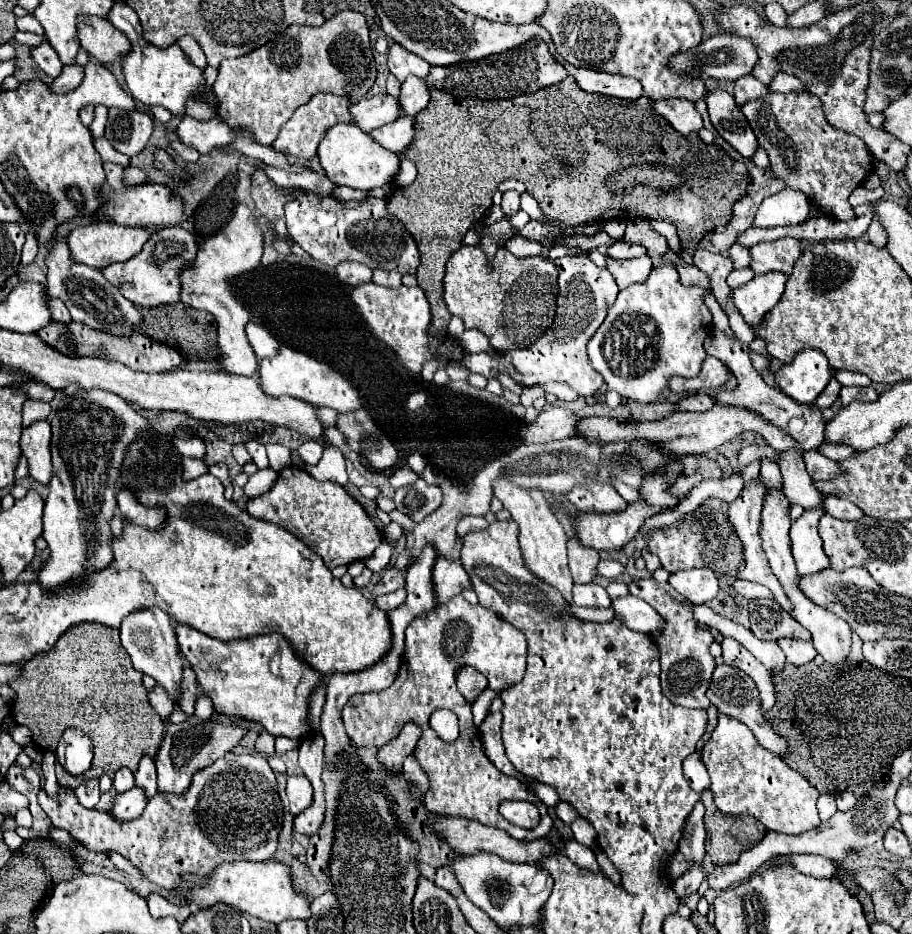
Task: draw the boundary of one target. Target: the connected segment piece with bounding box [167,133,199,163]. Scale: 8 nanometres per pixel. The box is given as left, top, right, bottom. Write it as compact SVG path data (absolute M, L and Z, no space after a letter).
M167 133L167 137L171 139L171 147L181 155L181 159L183 159L185 163L197 163L197 161L199 161L199 153L197 153L195 149L189 149L187 145L181 145L181 143L177 141L177 135L175 135L175 133Z

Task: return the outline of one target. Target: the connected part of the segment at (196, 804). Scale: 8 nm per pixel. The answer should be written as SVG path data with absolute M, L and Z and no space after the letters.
M227 753L225 757L209 765L209 769L197 771L197 777L193 777L193 783L189 787L189 793L185 793L185 797L165 797L163 793L157 793L147 803L141 817L127 823L113 821L113 817L107 817L105 811L81 807L75 799L75 793L65 787L59 789L57 799L41 791L39 803L47 813L47 817L51 819L51 823L59 829L65 829L79 845L99 853L107 853L107 851L121 853L141 871L141 875L147 881L167 891L171 889L173 881L177 881L177 873L209 873L209 869L215 869L223 861L231 863L231 861L271 859L277 849L277 837L283 825L283 803L277 793L275 773L271 771L263 755Z

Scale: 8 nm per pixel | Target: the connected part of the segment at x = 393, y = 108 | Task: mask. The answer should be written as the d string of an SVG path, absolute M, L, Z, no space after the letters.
M379 93L369 99L361 99L359 103L353 105L351 113L355 117L355 125L361 127L365 133L403 117L399 99L391 97L387 93Z

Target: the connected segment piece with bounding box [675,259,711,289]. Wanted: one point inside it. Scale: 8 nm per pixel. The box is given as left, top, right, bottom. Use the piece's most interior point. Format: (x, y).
(690, 275)

